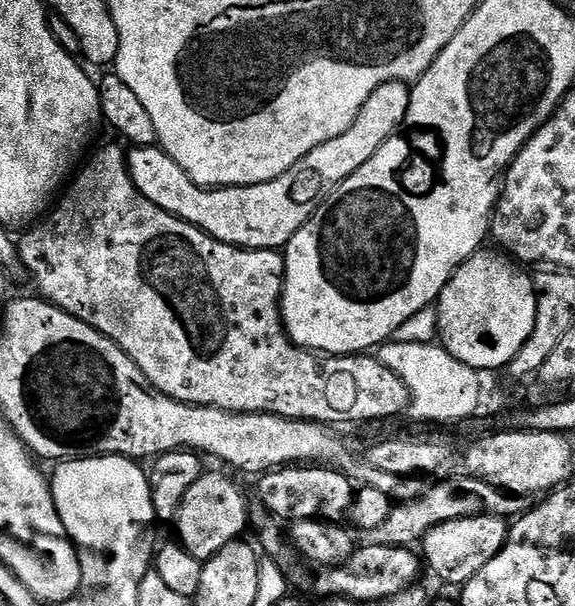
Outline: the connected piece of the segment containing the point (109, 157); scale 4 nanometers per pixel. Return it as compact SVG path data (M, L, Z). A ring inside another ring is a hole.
M103 146L95 155L92 153L86 159L87 167L83 171L74 175L73 181L66 187L65 193L58 199L57 205L40 221L38 224L32 225L26 231L27 234L22 239L18 239L19 260L22 269L31 273L31 278L35 281L35 286L40 295L46 301L51 302L54 306L60 306L65 312L69 312L77 320L88 322L97 332L104 334L109 340L113 340L121 349L123 349L130 358L137 364L137 368L141 368L141 372L151 381L151 385L156 386L162 394L167 394L171 398L176 398L179 402L187 402L191 406L216 406L219 410L228 410L234 414L276 414L282 418L302 418L304 422L325 422L328 424L340 424L339 422L375 422L378 418L395 418L399 413L406 411L411 405L411 394L409 388L405 384L405 380L401 380L401 376L385 367L379 361L378 357L368 356L366 353L361 354L321 354L313 350L307 350L304 346L299 346L287 335L287 329L283 326L283 311L281 303L283 300L283 264L284 255L279 250L244 250L242 246L230 246L221 240L217 240L213 236L209 236L204 230L199 230L193 224L189 224L185 220L181 220L175 214L165 212L161 208L157 208L157 204L153 204L147 199L143 193L133 184L131 174L127 170L127 154L119 146Z

